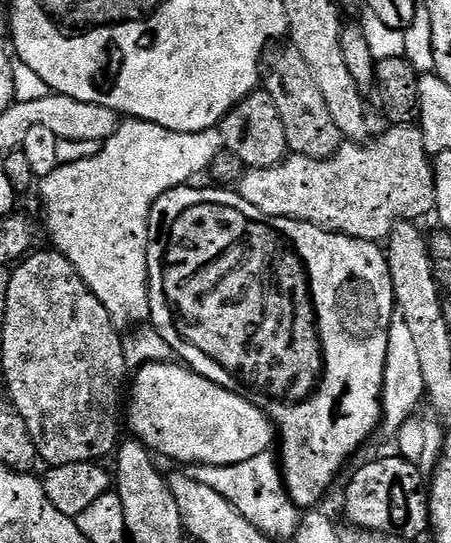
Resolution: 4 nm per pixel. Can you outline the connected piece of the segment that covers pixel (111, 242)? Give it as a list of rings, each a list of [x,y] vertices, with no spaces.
[[[123,120],[111,131],[111,137],[98,147],[95,155],[75,162],[56,165],[52,174],[42,179],[39,194],[47,213],[47,234],[54,249],[71,262],[102,313],[112,323],[139,322],[148,317],[147,309],[147,220],[151,205],[163,194],[183,188],[194,174],[208,169],[224,149],[218,129],[201,132],[173,132],[152,122]]]

